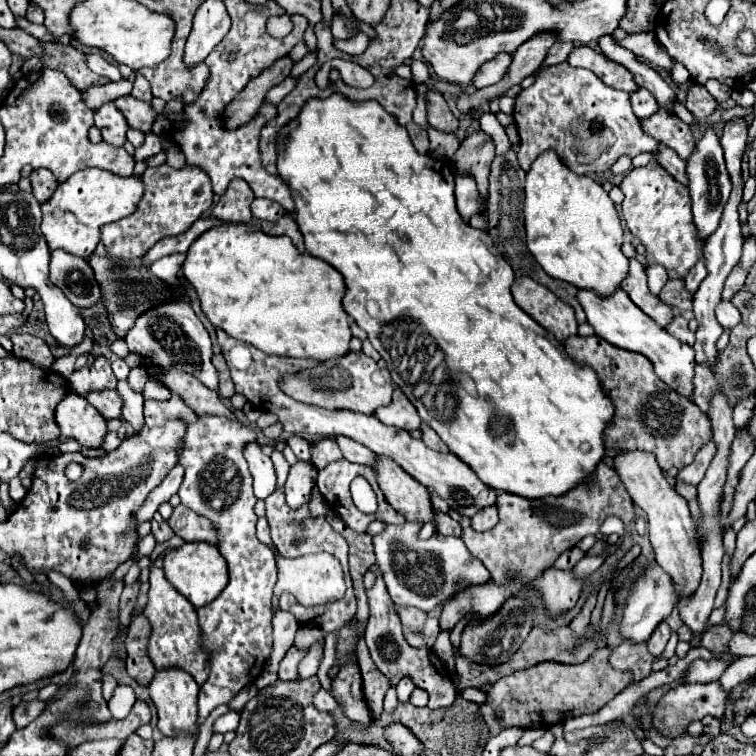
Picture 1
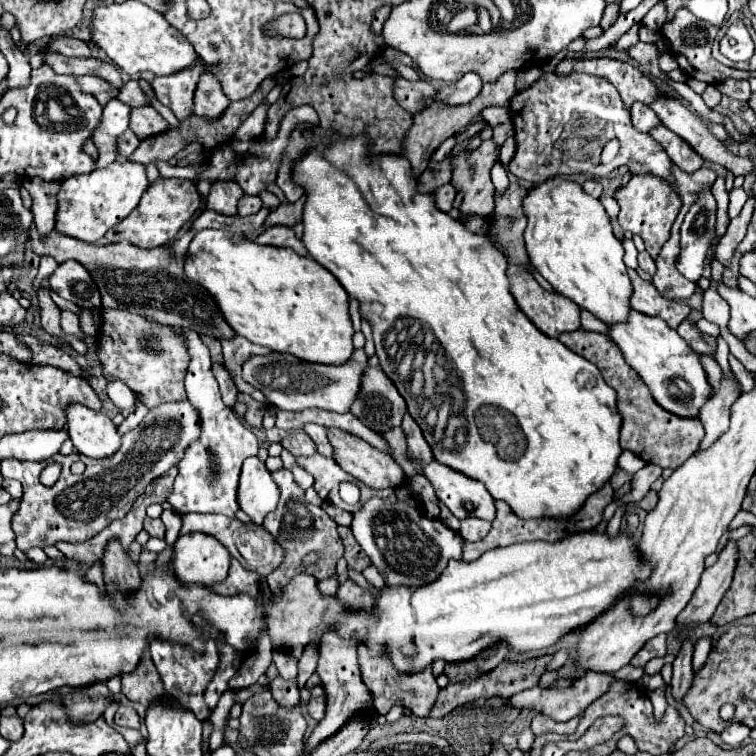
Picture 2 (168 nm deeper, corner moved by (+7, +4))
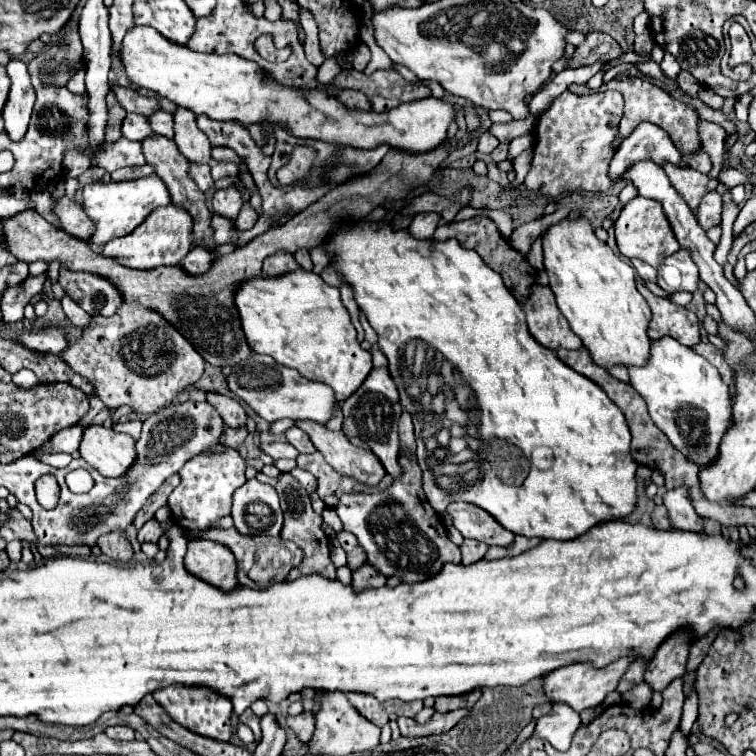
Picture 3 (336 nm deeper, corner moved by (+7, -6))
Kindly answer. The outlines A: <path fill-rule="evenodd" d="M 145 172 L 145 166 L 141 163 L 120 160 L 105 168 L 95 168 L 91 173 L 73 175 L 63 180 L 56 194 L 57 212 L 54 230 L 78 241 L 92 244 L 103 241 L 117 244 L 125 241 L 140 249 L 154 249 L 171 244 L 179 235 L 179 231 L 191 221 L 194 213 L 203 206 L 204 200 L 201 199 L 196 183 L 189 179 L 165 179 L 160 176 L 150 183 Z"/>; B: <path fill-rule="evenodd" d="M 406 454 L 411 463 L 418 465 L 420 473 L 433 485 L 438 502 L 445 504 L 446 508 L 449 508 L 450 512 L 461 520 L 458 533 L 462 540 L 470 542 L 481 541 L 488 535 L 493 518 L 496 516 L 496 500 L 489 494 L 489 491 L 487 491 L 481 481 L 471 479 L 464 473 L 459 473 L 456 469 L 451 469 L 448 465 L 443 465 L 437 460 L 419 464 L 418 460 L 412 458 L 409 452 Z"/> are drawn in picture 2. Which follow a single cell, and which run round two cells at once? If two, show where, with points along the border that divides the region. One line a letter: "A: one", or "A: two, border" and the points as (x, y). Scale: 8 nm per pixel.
A: two, border (150, 183), (142, 193), (139, 202), (129, 214), (104, 234), (104, 240)
B: two, border (461, 520), (466, 516), (479, 516), (491, 522)

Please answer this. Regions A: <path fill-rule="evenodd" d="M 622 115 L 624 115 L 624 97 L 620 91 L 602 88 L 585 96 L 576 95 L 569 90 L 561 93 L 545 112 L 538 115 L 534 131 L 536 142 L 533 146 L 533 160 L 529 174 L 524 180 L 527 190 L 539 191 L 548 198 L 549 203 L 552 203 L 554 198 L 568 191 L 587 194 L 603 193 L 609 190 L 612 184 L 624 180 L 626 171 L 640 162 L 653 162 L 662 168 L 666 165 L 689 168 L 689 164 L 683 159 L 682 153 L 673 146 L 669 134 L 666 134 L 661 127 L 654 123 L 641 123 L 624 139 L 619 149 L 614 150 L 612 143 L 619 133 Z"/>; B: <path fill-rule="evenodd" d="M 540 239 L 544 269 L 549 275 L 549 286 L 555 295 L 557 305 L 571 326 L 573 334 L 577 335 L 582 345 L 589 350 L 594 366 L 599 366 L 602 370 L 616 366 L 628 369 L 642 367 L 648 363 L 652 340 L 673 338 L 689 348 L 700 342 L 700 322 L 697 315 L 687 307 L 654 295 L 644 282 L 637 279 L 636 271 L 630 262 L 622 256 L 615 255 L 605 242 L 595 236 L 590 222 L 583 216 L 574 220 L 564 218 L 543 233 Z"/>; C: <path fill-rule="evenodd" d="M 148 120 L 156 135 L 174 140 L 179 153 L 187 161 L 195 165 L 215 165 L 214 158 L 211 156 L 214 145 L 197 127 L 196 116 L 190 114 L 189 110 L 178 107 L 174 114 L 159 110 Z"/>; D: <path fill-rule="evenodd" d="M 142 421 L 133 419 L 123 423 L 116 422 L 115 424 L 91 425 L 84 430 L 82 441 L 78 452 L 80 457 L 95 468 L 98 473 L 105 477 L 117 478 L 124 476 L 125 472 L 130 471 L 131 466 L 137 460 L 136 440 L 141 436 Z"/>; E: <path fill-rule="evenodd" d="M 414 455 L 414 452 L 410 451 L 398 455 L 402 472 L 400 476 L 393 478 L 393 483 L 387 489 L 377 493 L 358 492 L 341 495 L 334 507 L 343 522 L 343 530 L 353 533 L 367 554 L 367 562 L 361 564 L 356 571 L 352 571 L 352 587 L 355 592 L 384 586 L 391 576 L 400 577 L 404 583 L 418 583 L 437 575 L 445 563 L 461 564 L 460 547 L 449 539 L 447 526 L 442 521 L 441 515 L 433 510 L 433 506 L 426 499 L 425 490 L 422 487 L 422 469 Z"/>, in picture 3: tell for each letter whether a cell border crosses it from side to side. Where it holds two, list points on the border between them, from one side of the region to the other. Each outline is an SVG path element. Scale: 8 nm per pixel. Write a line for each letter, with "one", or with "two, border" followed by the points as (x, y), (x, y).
A: two, border (616, 150), (610, 158), (607, 171), (612, 183)
B: two, border (638, 280), (635, 283), (636, 289), (644, 298), (651, 311), (647, 334), (652, 339)
C: two, border (173, 114), (174, 127), (174, 139)
D: two, border (110, 425), (114, 430), (127, 432), (135, 440)
E: two, border (367, 562), (375, 566), (387, 578)

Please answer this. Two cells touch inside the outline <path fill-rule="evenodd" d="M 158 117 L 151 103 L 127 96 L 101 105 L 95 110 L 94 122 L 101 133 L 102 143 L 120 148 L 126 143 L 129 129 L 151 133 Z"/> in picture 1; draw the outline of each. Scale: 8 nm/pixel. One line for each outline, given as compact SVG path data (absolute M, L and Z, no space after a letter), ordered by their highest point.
M127 96L117 98L115 105L124 114L125 120L128 120L128 125L132 129L145 134L152 132L154 121L159 117L159 114L151 103Z
M108 102L96 109L94 122L101 133L102 143L116 148L120 148L126 143L126 133L131 127L115 102Z

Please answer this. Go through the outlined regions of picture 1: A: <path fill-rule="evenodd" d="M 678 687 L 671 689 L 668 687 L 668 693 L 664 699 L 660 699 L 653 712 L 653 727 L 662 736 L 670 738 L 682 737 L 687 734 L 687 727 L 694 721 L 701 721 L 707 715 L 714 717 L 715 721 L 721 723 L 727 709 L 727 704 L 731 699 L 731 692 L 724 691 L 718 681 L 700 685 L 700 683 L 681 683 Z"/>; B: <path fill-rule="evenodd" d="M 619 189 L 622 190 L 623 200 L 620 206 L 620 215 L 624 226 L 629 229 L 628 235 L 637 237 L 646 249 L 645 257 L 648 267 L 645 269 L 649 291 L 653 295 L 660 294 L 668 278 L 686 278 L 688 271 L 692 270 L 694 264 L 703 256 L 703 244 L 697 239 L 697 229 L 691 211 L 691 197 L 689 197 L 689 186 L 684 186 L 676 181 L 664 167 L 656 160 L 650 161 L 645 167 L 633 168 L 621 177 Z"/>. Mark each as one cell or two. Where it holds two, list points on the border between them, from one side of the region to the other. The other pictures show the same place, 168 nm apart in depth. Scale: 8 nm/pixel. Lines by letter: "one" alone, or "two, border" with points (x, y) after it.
A: one
B: two, border (648, 266), (655, 263), (661, 264), (669, 277)

